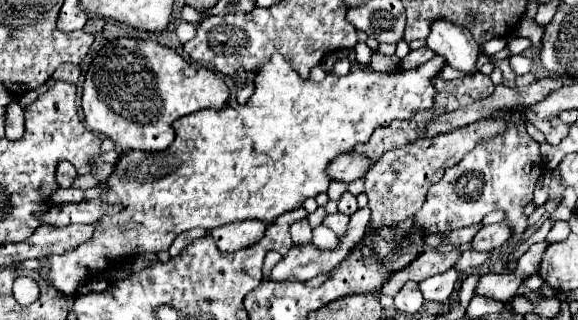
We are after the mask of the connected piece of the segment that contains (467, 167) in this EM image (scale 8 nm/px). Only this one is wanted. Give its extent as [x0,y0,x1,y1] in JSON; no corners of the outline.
[414,123,543,235]

